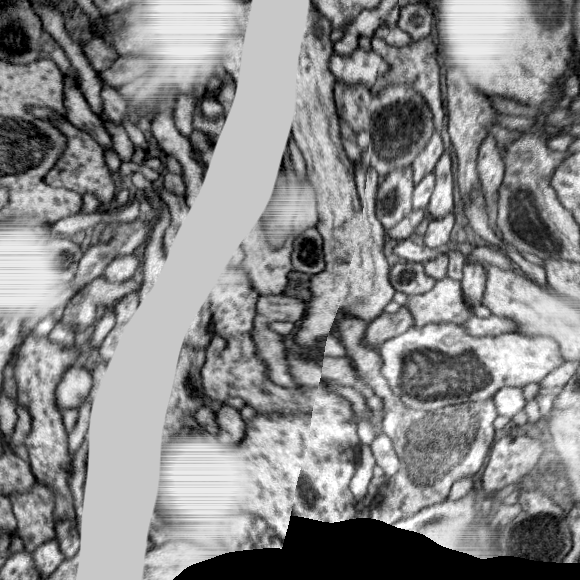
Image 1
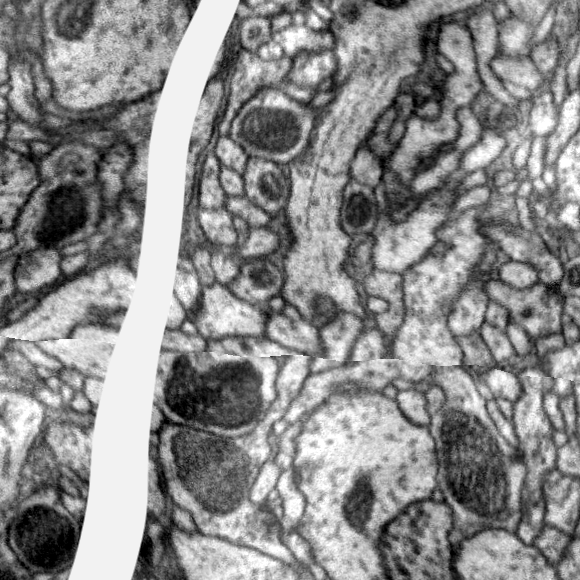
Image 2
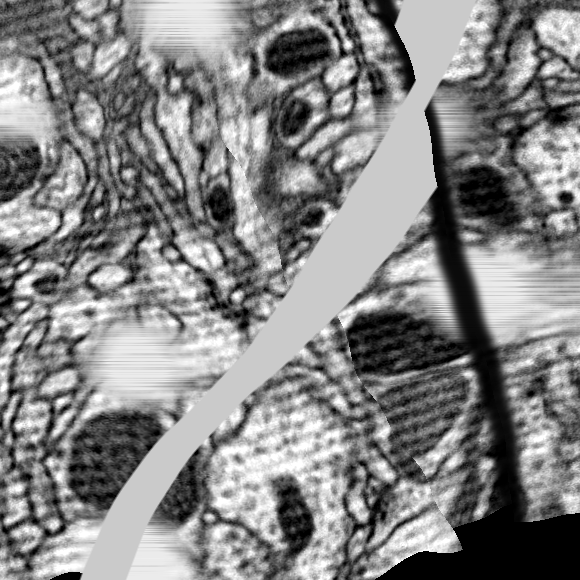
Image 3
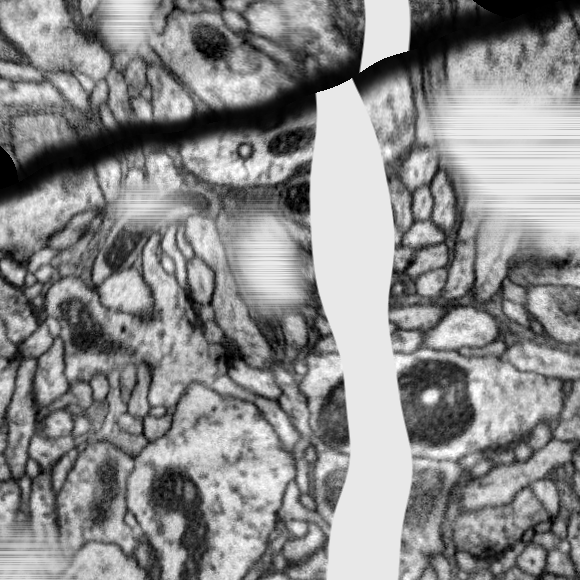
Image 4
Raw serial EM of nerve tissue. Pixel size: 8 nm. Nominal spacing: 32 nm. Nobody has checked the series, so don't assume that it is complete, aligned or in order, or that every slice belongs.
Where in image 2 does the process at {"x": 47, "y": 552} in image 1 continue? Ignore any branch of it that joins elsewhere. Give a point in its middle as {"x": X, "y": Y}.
{"x": 552, "y": 543}

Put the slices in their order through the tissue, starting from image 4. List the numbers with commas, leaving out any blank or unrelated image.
4, 3, 2, 1

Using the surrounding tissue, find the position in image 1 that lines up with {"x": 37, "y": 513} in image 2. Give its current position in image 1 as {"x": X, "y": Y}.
{"x": 545, "y": 520}

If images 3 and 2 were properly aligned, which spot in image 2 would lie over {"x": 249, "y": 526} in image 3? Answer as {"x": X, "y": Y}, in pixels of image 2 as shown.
{"x": 405, "y": 505}

